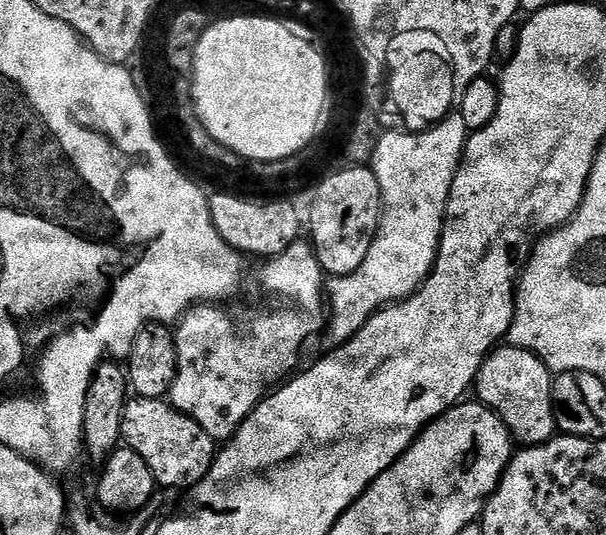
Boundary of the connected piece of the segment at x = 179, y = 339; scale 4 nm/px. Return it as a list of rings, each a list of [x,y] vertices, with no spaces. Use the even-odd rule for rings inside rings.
[[[297,240],[287,248],[284,252],[280,252],[275,258],[263,261],[261,263],[262,271],[259,272],[258,278],[262,281],[262,286],[270,294],[275,294],[282,303],[274,306],[271,310],[254,310],[247,316],[243,322],[237,322],[232,315],[226,311],[227,307],[222,304],[199,304],[191,306],[176,323],[174,330],[174,343],[176,344],[176,356],[178,357],[178,367],[174,373],[174,379],[170,382],[168,391],[168,401],[171,406],[175,406],[180,412],[184,412],[192,420],[196,420],[196,424],[200,424],[200,428],[204,428],[204,432],[208,432],[208,436],[212,436],[215,443],[225,444],[240,428],[240,424],[250,413],[257,408],[259,402],[266,397],[271,388],[277,387],[279,384],[287,381],[299,369],[298,361],[302,358],[302,349],[310,342],[310,337],[318,330],[318,317],[324,314],[324,271],[318,263],[318,258],[314,254],[313,245],[306,240]]]

